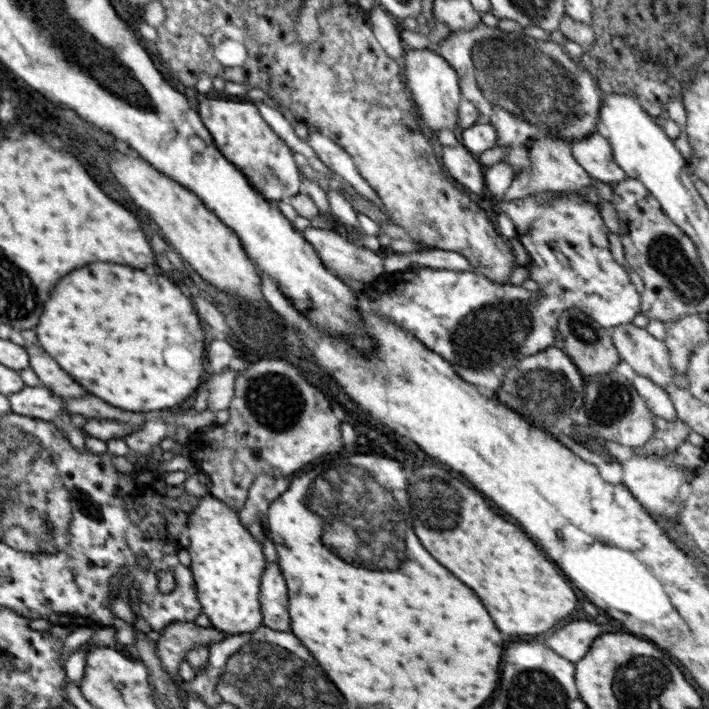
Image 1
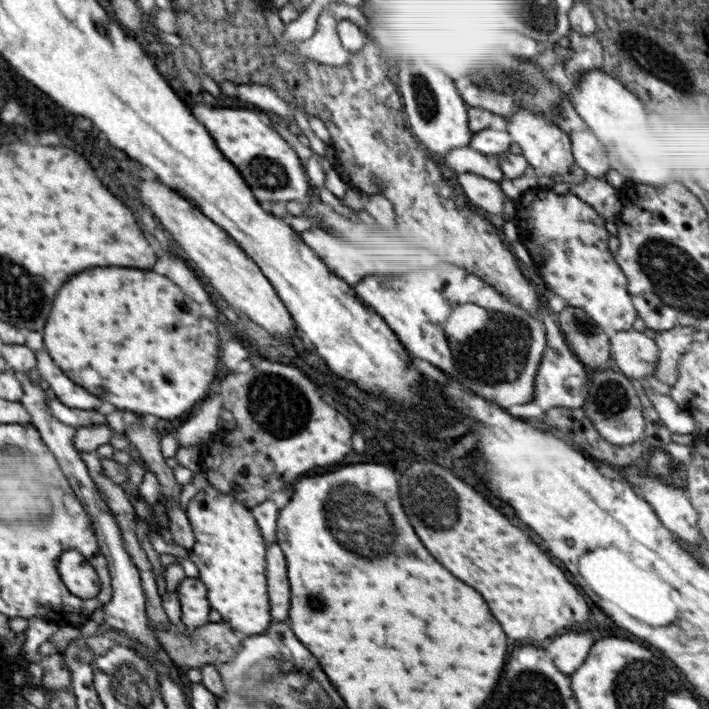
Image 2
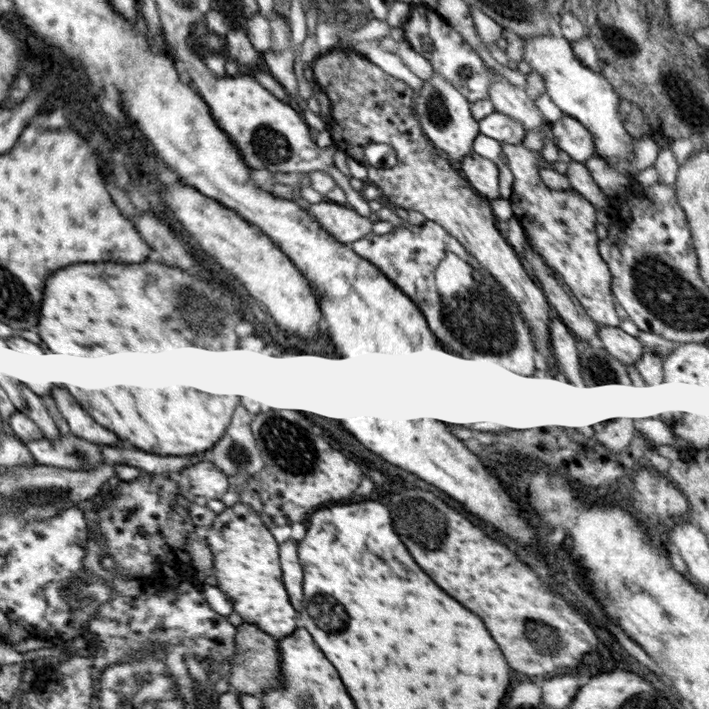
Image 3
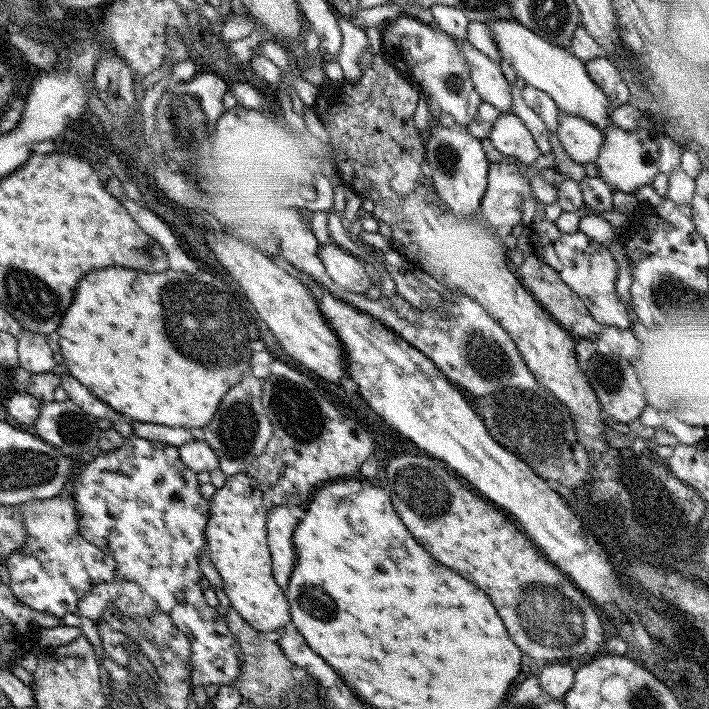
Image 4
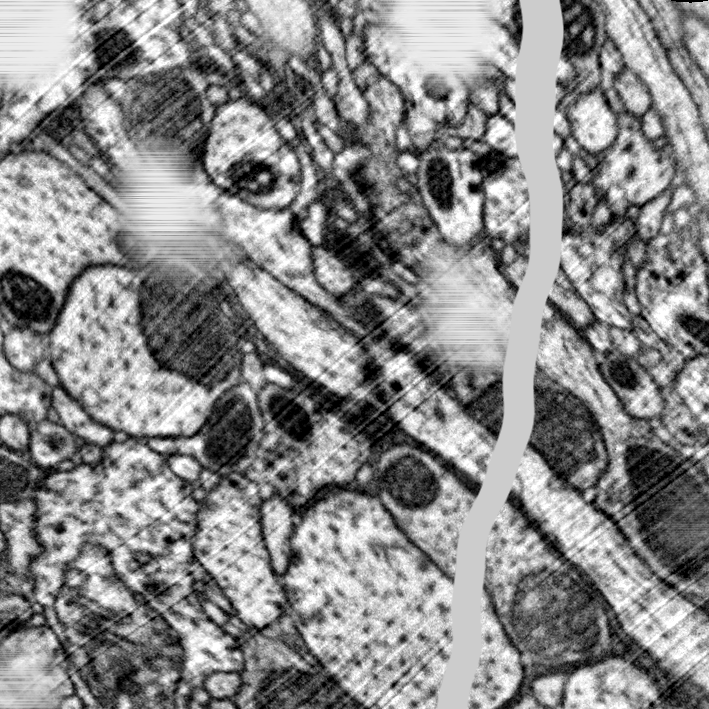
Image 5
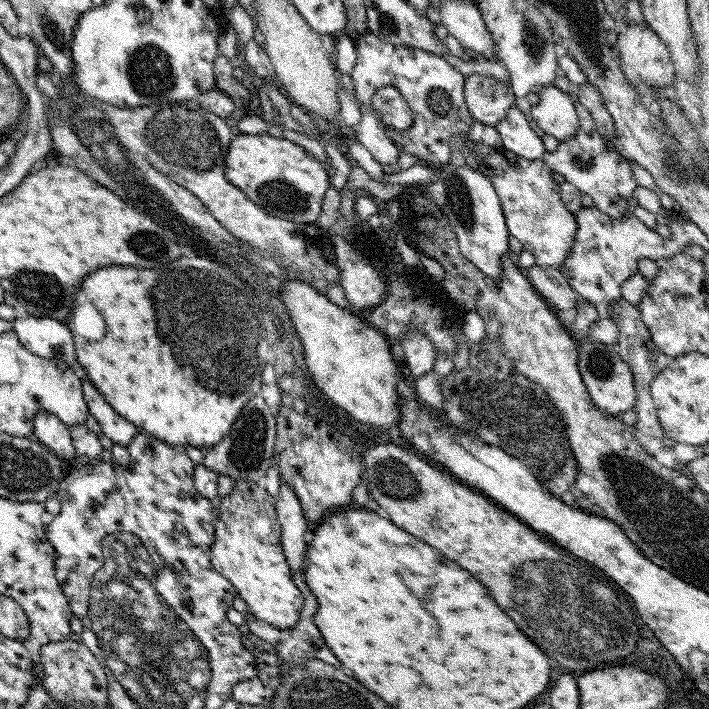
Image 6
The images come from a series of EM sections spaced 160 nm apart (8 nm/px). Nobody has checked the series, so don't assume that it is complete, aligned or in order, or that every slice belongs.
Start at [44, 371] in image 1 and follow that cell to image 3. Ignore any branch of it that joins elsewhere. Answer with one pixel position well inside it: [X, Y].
[80, 423]

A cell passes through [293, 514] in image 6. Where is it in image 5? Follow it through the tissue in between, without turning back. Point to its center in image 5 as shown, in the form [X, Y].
[277, 524]

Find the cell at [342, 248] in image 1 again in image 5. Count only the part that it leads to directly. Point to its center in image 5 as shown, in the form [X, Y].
[331, 272]

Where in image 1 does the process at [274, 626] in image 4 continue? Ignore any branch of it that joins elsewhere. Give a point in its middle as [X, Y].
[227, 564]

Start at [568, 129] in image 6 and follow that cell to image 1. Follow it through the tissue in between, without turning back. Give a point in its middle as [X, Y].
[593, 153]

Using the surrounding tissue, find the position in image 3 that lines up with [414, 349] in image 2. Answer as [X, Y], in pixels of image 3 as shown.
[404, 297]

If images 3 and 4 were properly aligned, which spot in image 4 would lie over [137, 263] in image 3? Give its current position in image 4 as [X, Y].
[152, 271]

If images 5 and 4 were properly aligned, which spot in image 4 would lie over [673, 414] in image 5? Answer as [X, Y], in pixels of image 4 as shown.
[652, 410]

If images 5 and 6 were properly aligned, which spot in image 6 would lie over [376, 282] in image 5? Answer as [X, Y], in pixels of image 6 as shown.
[397, 279]

